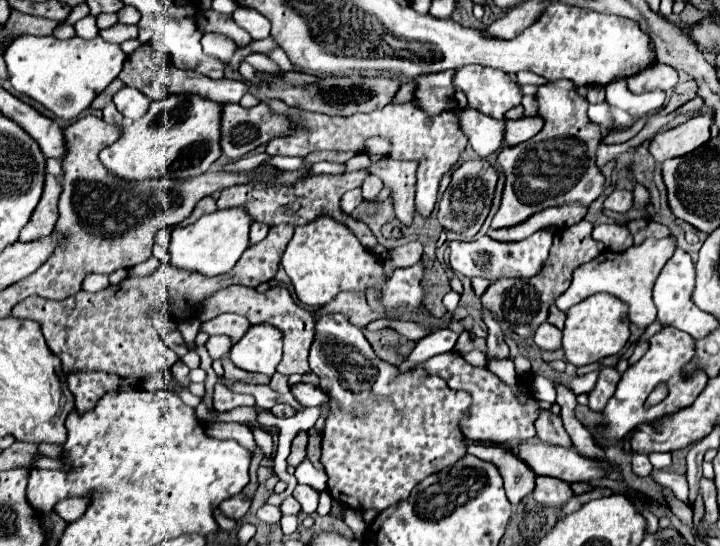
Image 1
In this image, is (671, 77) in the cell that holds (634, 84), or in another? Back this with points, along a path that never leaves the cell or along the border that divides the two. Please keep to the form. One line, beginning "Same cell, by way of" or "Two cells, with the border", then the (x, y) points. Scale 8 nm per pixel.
Same cell, by way of (661, 74)

